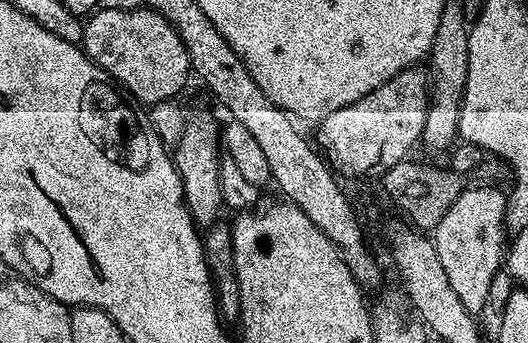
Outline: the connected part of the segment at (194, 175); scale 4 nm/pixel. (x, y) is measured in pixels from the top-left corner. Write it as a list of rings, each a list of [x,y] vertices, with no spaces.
[[[197,112],[185,121],[183,138],[172,153],[173,162],[177,165],[177,173],[183,182],[183,198],[193,223],[198,229],[205,230],[216,224],[223,212],[221,191],[219,190],[219,166],[223,152],[219,147],[219,124],[213,121],[209,112]]]

